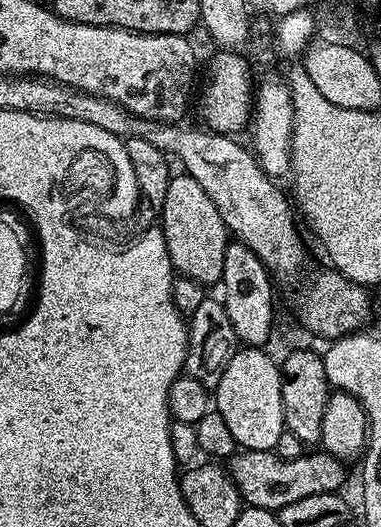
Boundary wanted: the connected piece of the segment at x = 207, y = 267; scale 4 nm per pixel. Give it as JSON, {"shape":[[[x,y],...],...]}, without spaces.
{"shape":[[[174,175],[170,179],[170,187],[166,187],[166,203],[159,220],[162,222],[166,251],[170,251],[173,270],[179,276],[188,277],[205,287],[217,284],[222,275],[222,259],[226,259],[230,234],[210,195],[206,195],[206,191],[202,191],[200,184],[194,183],[192,177]]]}

